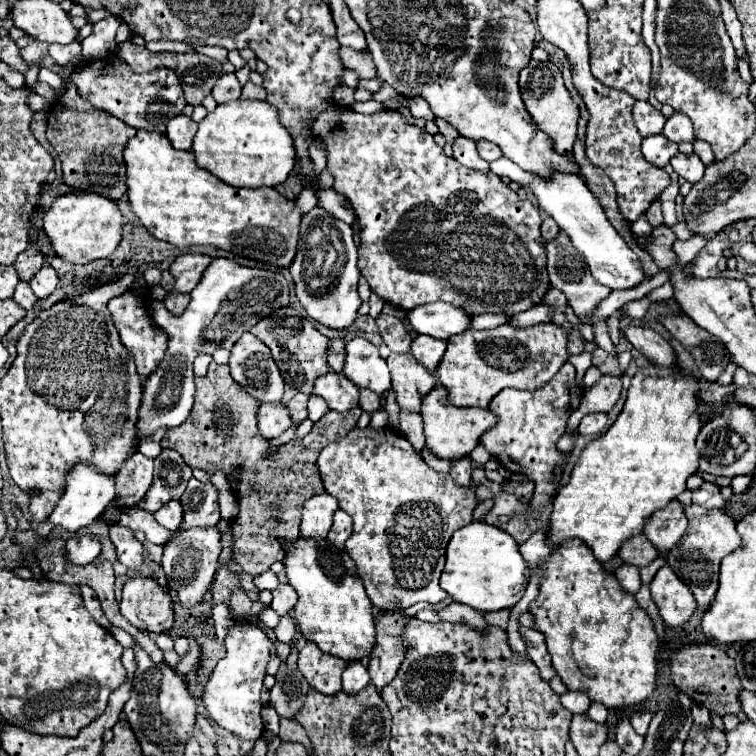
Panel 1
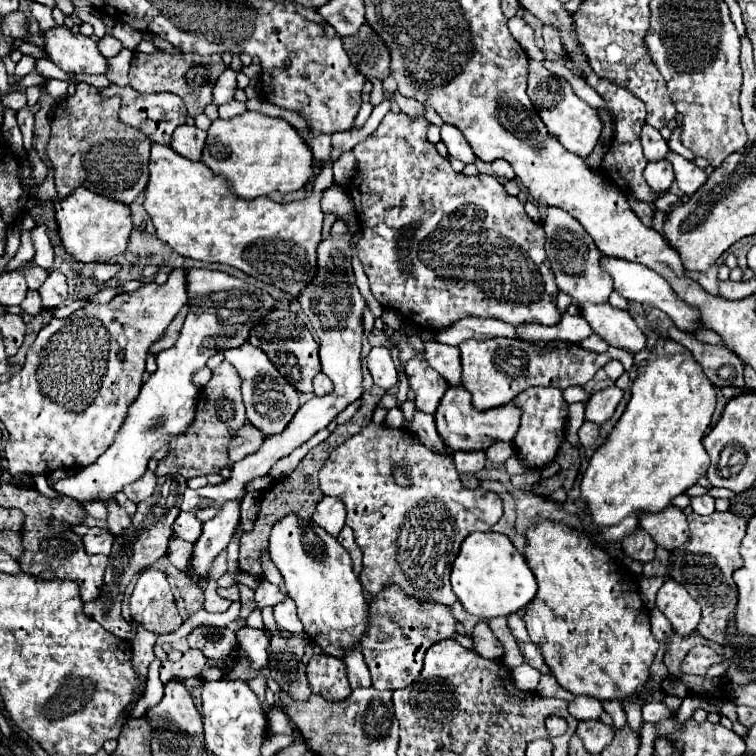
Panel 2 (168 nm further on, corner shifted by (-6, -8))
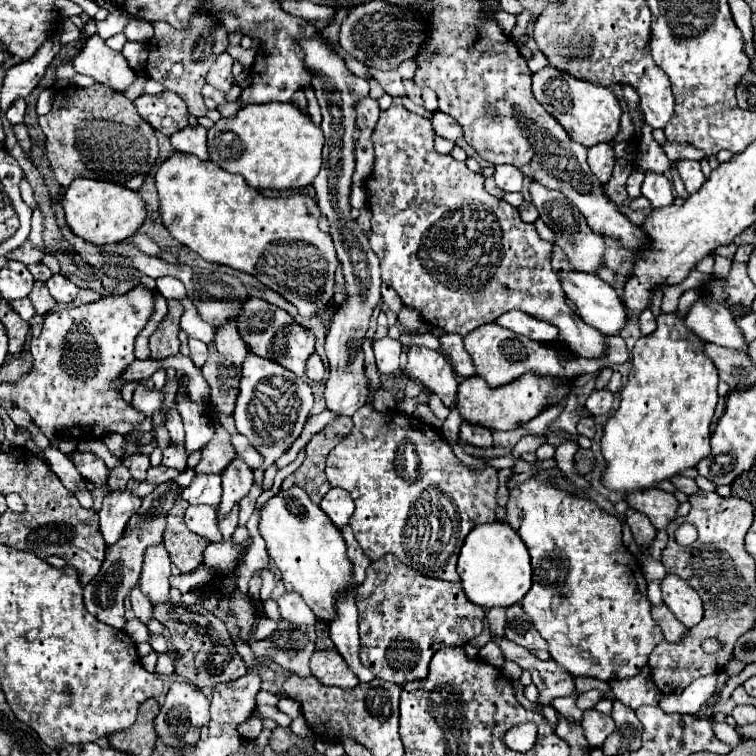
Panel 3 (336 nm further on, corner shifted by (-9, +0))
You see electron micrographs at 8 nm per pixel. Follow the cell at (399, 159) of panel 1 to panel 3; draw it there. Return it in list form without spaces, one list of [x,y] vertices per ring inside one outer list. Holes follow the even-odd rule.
[[[392,104],[380,114],[372,142],[376,164],[372,176],[366,180],[368,208],[372,212],[370,246],[380,260],[382,280],[398,292],[404,306],[418,310],[432,326],[460,336],[466,336],[480,324],[494,322],[502,312],[522,310],[554,324],[576,356],[606,356],[606,336],[586,326],[584,320],[566,306],[560,280],[550,266],[552,244],[538,236],[534,224],[522,222],[516,208],[490,196],[484,190],[484,176],[468,170],[464,162],[434,150],[430,118],[422,118],[404,106]]]

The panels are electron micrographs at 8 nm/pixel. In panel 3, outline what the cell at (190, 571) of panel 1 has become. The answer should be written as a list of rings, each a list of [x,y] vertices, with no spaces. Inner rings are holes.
[[[236,456],[236,460],[232,460],[232,464],[228,464],[228,468],[224,468],[222,472],[222,502],[218,506],[220,512],[230,512],[234,504],[238,504],[250,490],[254,482],[254,474],[252,468],[246,466],[246,462]]]

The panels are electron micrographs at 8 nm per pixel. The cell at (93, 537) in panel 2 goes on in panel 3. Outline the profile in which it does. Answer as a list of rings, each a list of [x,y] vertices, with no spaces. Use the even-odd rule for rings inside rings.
[[[130,490],[122,492],[106,492],[102,510],[100,510],[100,532],[106,540],[106,544],[116,544],[126,528],[126,522],[134,512],[138,512],[142,500],[134,496]]]

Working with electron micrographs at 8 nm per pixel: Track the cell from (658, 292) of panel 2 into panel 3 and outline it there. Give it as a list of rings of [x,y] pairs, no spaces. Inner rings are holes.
[[[698,300],[684,318],[686,326],[704,342],[746,352],[748,344],[728,308],[712,300]]]

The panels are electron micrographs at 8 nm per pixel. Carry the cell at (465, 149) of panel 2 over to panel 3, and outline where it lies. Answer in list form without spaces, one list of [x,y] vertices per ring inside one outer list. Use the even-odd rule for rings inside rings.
[[[434,112],[434,114],[432,114],[432,126],[434,126],[436,136],[448,138],[448,140],[452,140],[452,142],[458,142],[458,140],[462,138],[462,128],[460,128],[460,124],[456,124],[456,120],[450,118],[450,116],[444,114],[444,112]]]

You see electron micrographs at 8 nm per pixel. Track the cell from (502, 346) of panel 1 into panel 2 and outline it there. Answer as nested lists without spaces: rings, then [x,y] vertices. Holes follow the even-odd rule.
[[[491,338],[491,340],[467,340],[459,344],[461,350],[461,366],[463,366],[463,388],[473,396],[475,410],[489,410],[509,404],[519,392],[531,386],[557,386],[565,390],[569,386],[587,384],[599,368],[603,368],[611,358],[621,360],[625,370],[633,366],[633,356],[619,348],[609,348],[605,354],[591,352],[581,348],[579,344],[565,342],[523,342],[523,340],[507,340],[507,338]]]

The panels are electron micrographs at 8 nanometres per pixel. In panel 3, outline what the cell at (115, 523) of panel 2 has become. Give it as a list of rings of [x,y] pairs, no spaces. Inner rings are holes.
[[[74,452],[72,454],[72,462],[76,466],[76,470],[94,486],[94,488],[108,488],[106,478],[108,478],[108,468],[102,462],[102,458],[94,456],[92,452]]]

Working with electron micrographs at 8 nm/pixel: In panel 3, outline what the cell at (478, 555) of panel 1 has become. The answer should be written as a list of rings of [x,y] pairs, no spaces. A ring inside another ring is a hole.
[[[506,522],[478,524],[466,536],[458,558],[458,574],[470,602],[490,610],[494,606],[508,608],[518,604],[532,586],[530,556],[522,538]]]

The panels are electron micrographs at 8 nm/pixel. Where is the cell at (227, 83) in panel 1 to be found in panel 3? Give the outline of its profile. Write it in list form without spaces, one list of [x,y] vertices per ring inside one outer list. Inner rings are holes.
[[[228,52],[218,56],[218,60],[212,64],[210,72],[206,74],[206,82],[222,92],[228,92],[232,88],[232,64],[234,64],[234,60]]]

